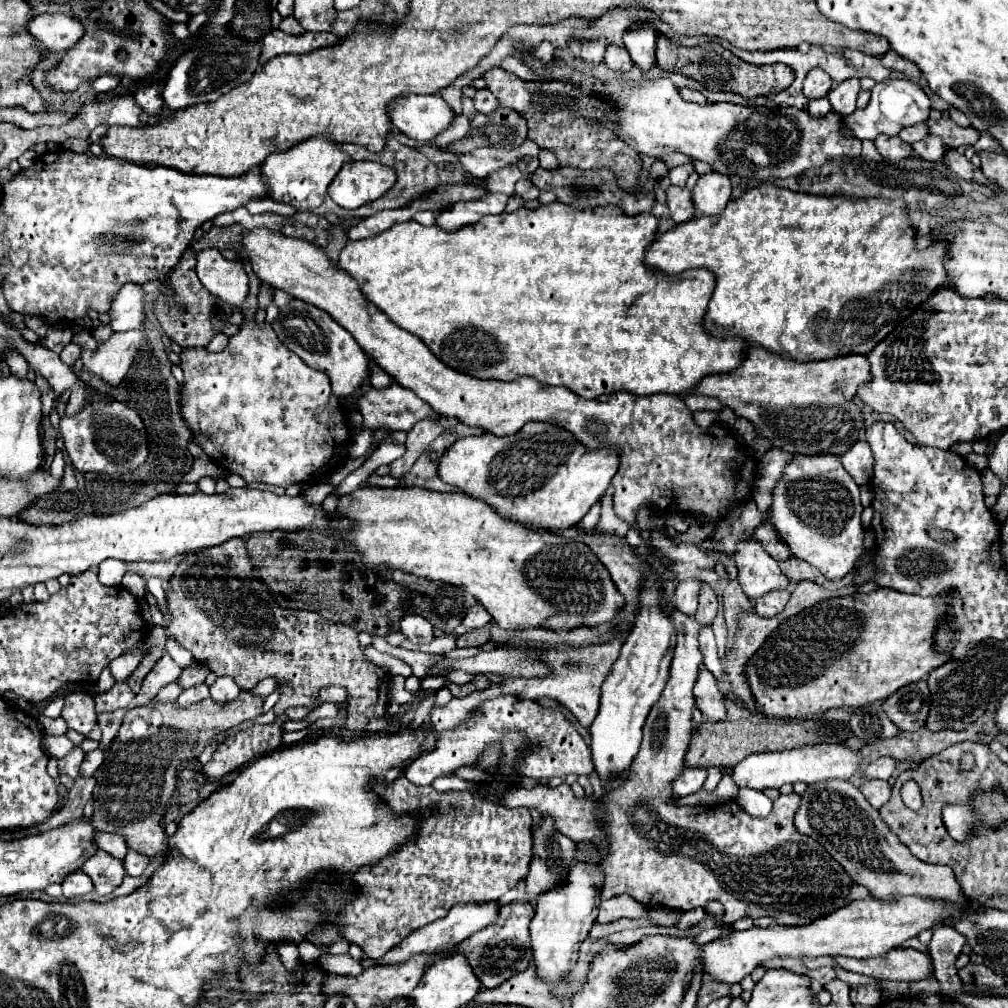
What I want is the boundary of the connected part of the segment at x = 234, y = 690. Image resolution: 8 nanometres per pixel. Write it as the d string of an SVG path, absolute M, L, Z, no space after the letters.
M228 676L217 677L216 682L210 686L210 696L214 698L214 702L218 704L228 704L230 700L234 700L240 694L240 688L236 686L236 682Z

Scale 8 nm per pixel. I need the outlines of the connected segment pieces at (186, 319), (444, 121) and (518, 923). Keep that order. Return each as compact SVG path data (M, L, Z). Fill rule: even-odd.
M186 252L182 256L180 264L170 272L168 284L176 290L176 296L174 298L158 298L158 300L154 300L156 314L158 314L158 320L162 322L164 330L182 348L188 348L188 346L206 346L210 342L210 338L212 338L210 310L214 308L216 298L200 284L198 276L196 276L196 256L192 252Z
M440 94L400 96L388 104L392 124L408 138L418 142L434 142L456 118L454 110Z
M514 900L510 904L500 906L498 912L500 914L494 924L486 926L484 930L472 934L470 938L458 944L458 952L470 958L470 964L472 968L476 968L476 974L480 976L484 988L496 988L500 982L508 980L508 976L514 976L532 962L532 952L528 944L528 924L534 916L534 906L530 902Z

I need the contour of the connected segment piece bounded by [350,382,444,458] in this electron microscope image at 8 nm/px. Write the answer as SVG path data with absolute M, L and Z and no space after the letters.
M394 382L390 388L386 388L386 390L376 390L376 388L372 388L370 392L362 394L360 400L358 400L358 406L360 406L360 412L362 412L362 418L364 418L364 428L356 434L356 438L354 438L354 442L352 442L352 446L350 446L350 456L352 456L352 458L364 456L364 454L370 450L372 438L374 438L376 430L380 430L380 428L386 428L386 430L392 430L392 432L394 432L394 430L404 430L404 432L408 432L408 430L412 430L412 426L414 426L416 422L426 420L426 418L430 418L430 420L434 420L434 422L438 422L438 424L444 422L444 418L438 416L424 400L420 400L418 396L414 396L412 390L408 390L408 388L404 388L404 386L396 384L396 382Z

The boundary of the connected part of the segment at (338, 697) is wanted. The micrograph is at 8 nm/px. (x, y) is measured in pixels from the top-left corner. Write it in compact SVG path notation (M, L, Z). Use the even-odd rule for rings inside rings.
M340 686L324 688L324 692L320 692L320 696L324 696L322 702L344 702L346 700L346 692Z

